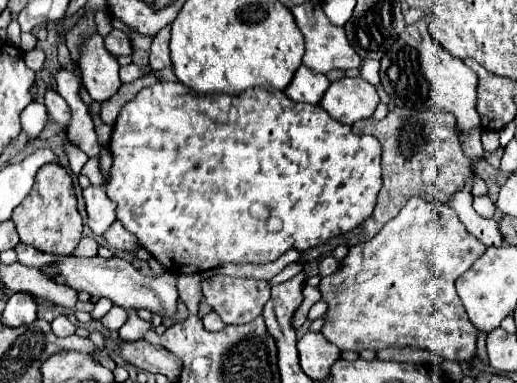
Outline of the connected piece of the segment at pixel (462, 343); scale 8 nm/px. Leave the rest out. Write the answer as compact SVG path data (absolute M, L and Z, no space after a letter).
M411 197L405 207L399 211L397 217L393 217L391 221L385 223L385 227L369 241L365 243L357 243L353 247L349 247L347 255L339 261L339 267L335 273L327 275L327 277L321 277L321 283L319 283L319 291L321 291L321 301L327 303L327 313L323 315L325 319L325 325L321 329L321 333L327 337L327 341L331 341L333 345L337 345L341 351L363 351L363 349L385 349L385 347L403 347L403 345L413 345L413 347L421 347L421 349L427 349L427 351L433 351L437 357L441 359L447 359L447 361L469 361L475 357L475 339L477 339L477 329L475 325L471 325L469 317L467 317L467 311L463 309L463 303L457 295L457 289L455 289L455 281L477 261L477 257L483 255L487 247L477 241L475 237L471 237L471 233L467 233L467 229L463 229L459 217L455 217L455 211L449 207L449 205L443 205L443 203L433 203L433 201L425 201L421 197Z

